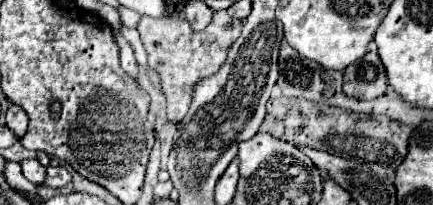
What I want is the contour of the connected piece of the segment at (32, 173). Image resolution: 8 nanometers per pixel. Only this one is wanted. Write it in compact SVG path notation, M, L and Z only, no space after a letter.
M30 158L30 160L22 160L22 174L34 182L36 186L44 184L44 178L46 178L46 168L36 160L36 158Z

